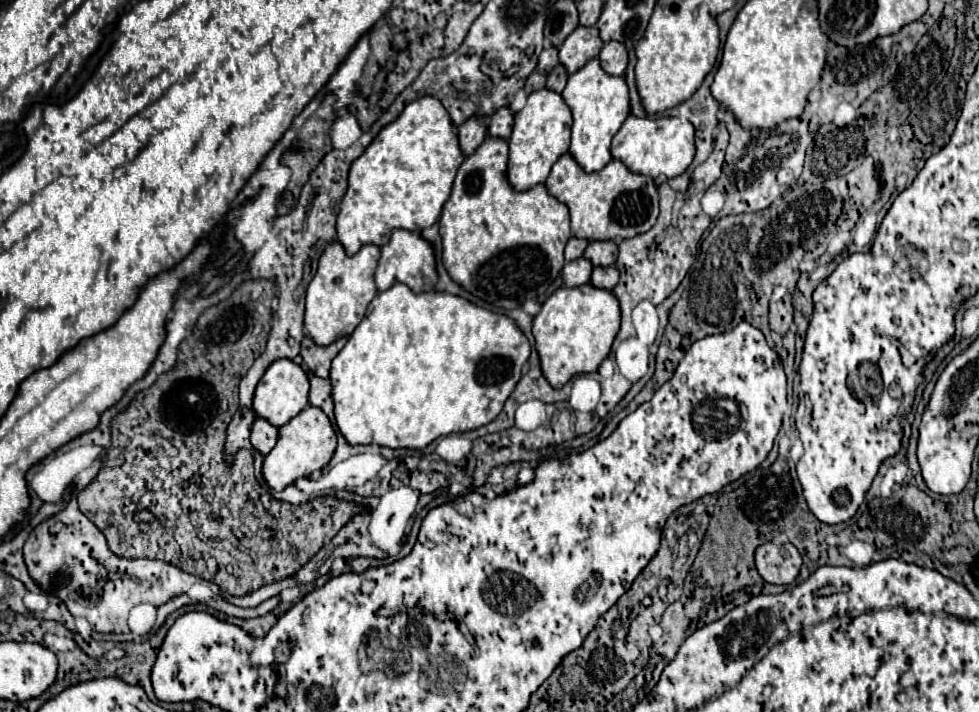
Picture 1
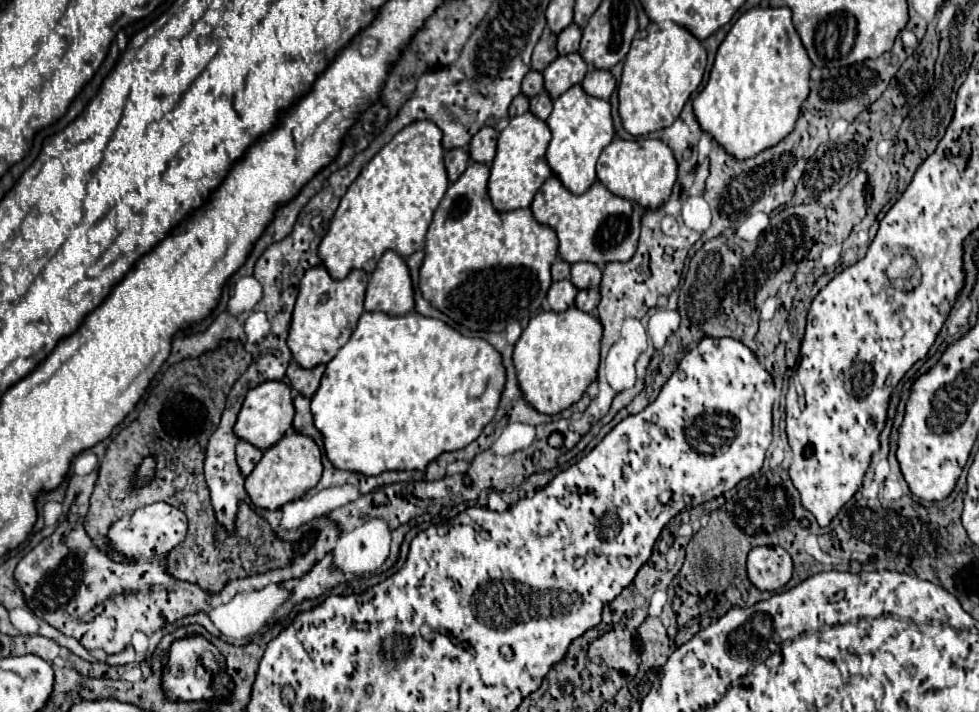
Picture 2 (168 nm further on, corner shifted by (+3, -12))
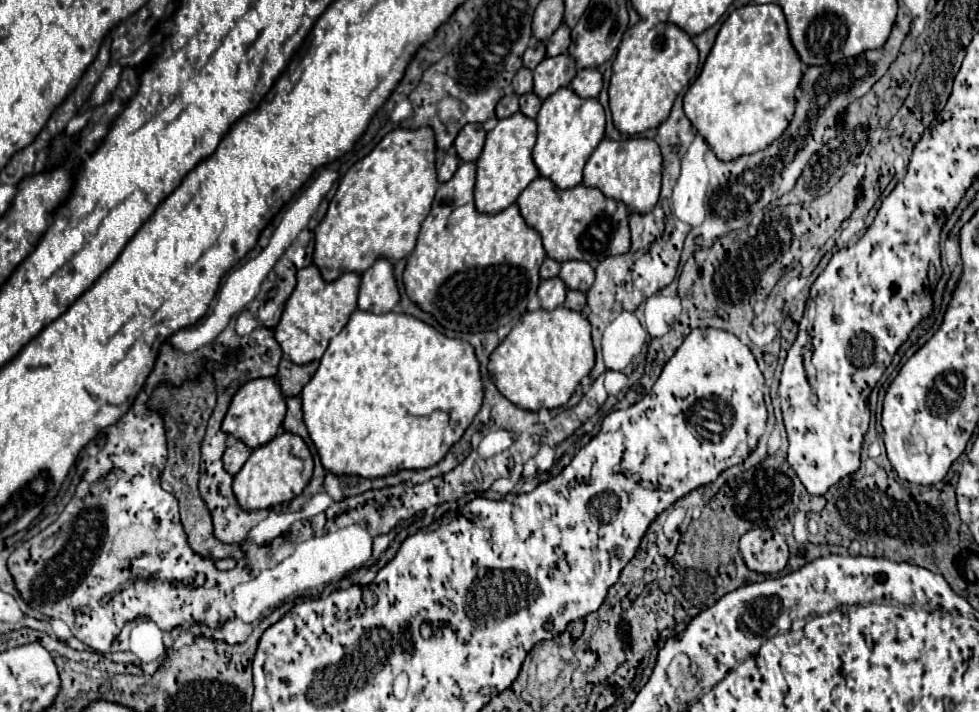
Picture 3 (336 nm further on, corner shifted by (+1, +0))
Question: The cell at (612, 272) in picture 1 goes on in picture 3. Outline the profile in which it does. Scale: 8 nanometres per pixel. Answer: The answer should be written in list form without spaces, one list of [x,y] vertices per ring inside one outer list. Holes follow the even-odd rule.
[[[568,291],[566,295],[566,303],[564,303],[568,309],[574,309],[574,311],[586,311],[586,293],[584,291]]]

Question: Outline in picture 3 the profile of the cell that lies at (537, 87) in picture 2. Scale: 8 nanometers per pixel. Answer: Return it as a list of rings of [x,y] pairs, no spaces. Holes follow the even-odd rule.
[[[522,67],[522,69],[514,75],[512,87],[514,87],[514,91],[516,91],[518,95],[532,91],[532,87],[534,87],[534,77],[532,77],[532,71],[530,71],[530,69],[526,69],[526,67]]]

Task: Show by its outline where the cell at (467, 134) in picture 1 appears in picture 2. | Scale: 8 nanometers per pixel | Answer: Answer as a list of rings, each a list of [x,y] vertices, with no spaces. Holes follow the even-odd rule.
[[[454,149],[454,151],[446,151],[444,153],[444,163],[446,163],[446,171],[448,171],[448,181],[454,183],[466,169],[468,165],[468,153],[464,149]]]

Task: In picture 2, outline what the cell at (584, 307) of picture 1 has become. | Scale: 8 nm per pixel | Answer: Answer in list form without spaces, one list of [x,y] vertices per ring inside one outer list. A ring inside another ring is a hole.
[[[576,307],[562,313],[542,311],[532,317],[512,353],[518,387],[526,403],[544,415],[558,415],[572,407],[584,395],[586,387],[596,379],[596,369],[600,363],[600,339],[602,325],[598,319],[578,311]]]

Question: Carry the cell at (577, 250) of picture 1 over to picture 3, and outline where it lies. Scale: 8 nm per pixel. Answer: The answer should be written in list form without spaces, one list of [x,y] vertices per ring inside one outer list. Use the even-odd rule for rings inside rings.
[[[546,257],[544,263],[542,263],[542,267],[540,267],[540,277],[542,279],[550,279],[550,277],[556,277],[558,273],[560,273],[560,263],[554,261],[554,259],[550,259],[550,257]]]

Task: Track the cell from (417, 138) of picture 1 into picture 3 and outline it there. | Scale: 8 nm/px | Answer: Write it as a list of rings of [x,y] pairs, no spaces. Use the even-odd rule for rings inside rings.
[[[424,125],[418,129],[394,129],[390,131],[364,159],[354,163],[348,173],[342,177],[334,199],[330,201],[328,213],[322,223],[316,227],[316,245],[314,245],[314,263],[322,271],[326,281],[338,279],[342,273],[354,271],[364,273],[380,257],[398,261],[408,257],[416,245],[420,225],[426,219],[430,205],[438,189],[436,177],[436,137],[432,127]]]

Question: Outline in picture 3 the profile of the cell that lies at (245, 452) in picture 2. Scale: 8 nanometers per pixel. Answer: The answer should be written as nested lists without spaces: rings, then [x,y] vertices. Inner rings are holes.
[[[232,439],[224,453],[224,469],[236,475],[242,469],[242,465],[248,461],[248,455],[250,455],[250,447],[240,439]]]

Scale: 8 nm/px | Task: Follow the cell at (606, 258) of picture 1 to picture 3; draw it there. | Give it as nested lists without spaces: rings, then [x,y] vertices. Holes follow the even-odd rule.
[[[564,261],[560,269],[560,279],[566,283],[568,289],[588,291],[594,283],[594,269],[590,263],[584,261]]]

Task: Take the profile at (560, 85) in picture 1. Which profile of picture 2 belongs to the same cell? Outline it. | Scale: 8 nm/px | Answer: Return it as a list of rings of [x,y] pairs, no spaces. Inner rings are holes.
[[[546,91],[530,99],[530,113],[534,113],[538,119],[544,121],[550,115],[550,111],[552,111],[552,99]]]

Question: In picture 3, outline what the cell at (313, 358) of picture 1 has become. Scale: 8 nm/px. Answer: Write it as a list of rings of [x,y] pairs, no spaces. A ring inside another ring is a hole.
[[[288,355],[282,357],[280,361],[280,369],[278,369],[278,383],[284,391],[286,397],[290,395],[300,395],[304,385],[312,379],[312,375],[318,369],[318,361],[306,363],[306,365],[296,365],[290,361]]]

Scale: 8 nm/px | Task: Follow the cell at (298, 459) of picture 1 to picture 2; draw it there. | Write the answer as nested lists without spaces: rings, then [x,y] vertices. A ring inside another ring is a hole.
[[[284,435],[274,447],[266,449],[254,471],[246,477],[244,489],[254,503],[254,507],[276,511],[282,505],[300,499],[306,491],[310,491],[322,475],[322,453],[312,439],[306,435]]]

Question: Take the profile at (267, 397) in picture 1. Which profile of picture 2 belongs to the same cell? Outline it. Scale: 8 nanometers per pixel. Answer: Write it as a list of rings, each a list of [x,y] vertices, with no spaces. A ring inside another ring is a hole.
[[[282,381],[262,383],[248,391],[244,405],[238,413],[236,425],[234,425],[234,435],[242,441],[246,439],[250,445],[258,447],[260,451],[266,451],[268,447],[278,443],[278,439],[282,439],[290,431],[290,419],[294,419],[290,387],[286,387],[286,383],[282,383]]]

